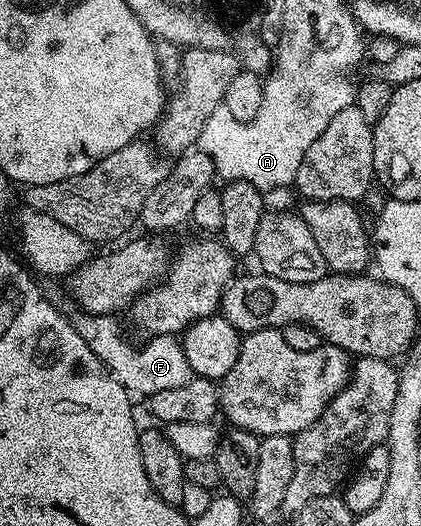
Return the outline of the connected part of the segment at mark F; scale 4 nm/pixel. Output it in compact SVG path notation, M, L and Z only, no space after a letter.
M78 314L78 317L73 317L72 323L80 338L88 342L92 354L100 358L100 362L126 387L127 392L139 392L142 398L149 398L152 394L160 394L160 390L173 390L195 379L192 366L188 366L188 358L184 358L182 345L175 337L151 336L145 341L147 344L134 348L133 342L122 333L118 320L117 315Z

